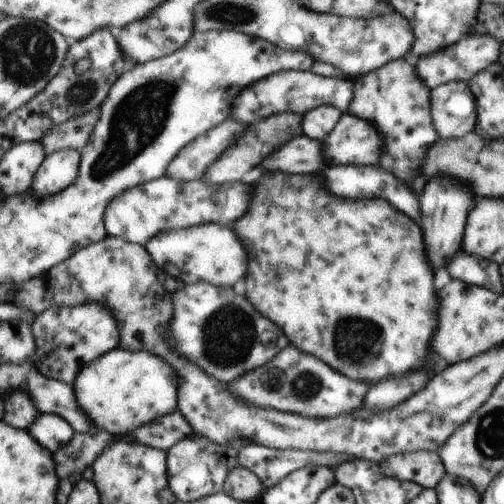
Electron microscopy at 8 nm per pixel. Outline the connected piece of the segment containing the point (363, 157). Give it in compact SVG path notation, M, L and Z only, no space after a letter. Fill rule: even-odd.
M343 113L336 130L324 142L324 156L332 166L338 164L378 164L384 138L374 124ZM376 128L376 130L374 130Z

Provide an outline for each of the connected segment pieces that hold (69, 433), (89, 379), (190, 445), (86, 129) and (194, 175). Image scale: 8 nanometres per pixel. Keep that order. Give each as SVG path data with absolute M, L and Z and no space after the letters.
M40 414L40 418L28 426L28 432L52 454L68 444L75 433L69 422L54 414Z
M116 348L114 352L108 352L84 366L73 386L76 400L90 416L93 426L116 437L168 416L178 408L178 374L164 360L148 352L128 352Z
M198 433L173 444L167 450L167 475L177 500L187 503L222 491L228 473L239 466L238 453L237 446L216 444Z
M96 109L50 128L39 140L39 142L42 142L44 152L46 152L46 155L60 150L76 150L76 152L81 153L82 148L88 144L99 118L100 112Z
M230 118L224 120L224 124L218 124L210 132L186 144L168 164L165 176L182 182L201 180L206 170L218 160L218 156L224 154L224 150L240 136L240 130L244 128L244 124L240 126Z

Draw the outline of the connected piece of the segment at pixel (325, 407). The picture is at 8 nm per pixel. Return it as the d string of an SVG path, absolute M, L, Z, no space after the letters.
M291 344L280 350L264 366L250 370L226 384L228 384L228 390L246 404L300 414L307 418L328 419L352 412L362 406L362 400L368 392L366 382L358 382L340 374L316 356L306 354Z

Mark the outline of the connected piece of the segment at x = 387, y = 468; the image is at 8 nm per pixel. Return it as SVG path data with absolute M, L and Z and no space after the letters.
M426 449L389 456L382 459L378 466L387 477L416 483L423 489L435 489L446 474L438 453Z

